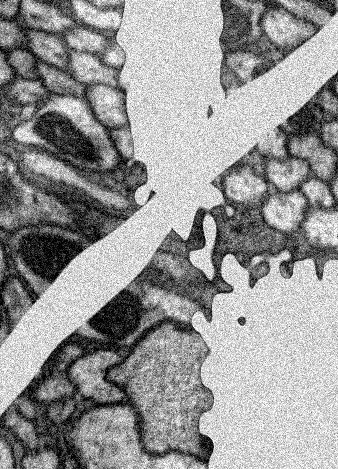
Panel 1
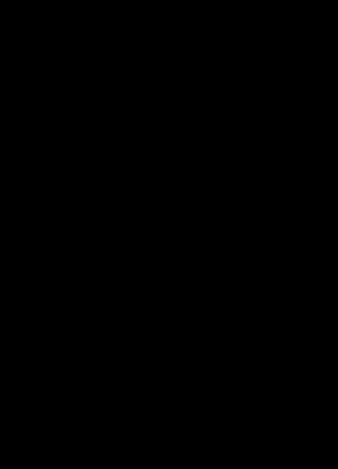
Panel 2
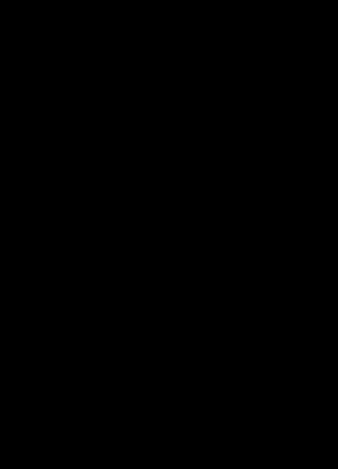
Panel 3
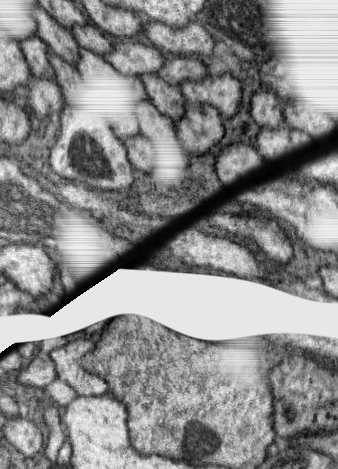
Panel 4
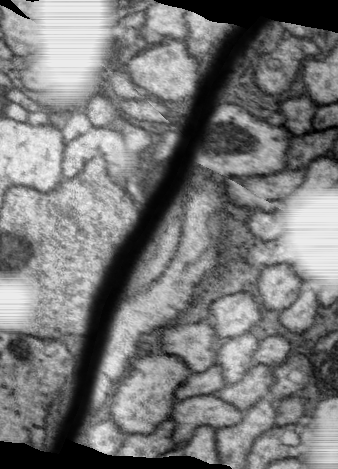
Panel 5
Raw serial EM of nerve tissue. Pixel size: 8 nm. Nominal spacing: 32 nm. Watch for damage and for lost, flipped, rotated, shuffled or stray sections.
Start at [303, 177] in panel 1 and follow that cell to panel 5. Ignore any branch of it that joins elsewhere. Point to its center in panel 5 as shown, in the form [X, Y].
[235, 356]

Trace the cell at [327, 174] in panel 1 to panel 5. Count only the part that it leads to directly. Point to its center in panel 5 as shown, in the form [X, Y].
[258, 379]

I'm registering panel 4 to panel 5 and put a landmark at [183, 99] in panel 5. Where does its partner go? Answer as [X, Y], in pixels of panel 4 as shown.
[51, 256]

